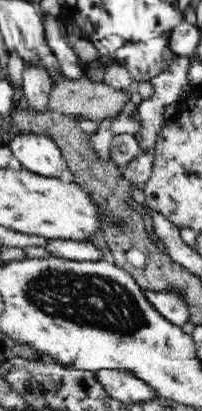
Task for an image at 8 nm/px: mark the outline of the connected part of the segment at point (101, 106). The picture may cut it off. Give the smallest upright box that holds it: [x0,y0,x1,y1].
[48,78,129,122]

